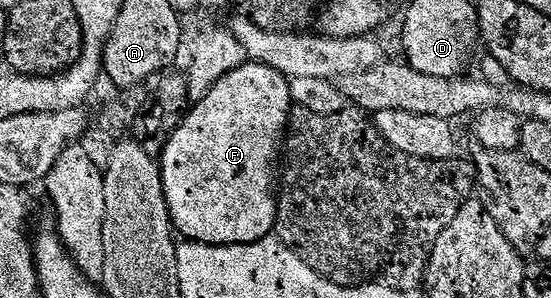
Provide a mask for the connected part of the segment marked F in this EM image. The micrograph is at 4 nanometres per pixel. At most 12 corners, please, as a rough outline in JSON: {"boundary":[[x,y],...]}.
{"boundary":[[249,62],[189,107],[160,174],[190,174],[198,244],[273,235],[289,79]]}

